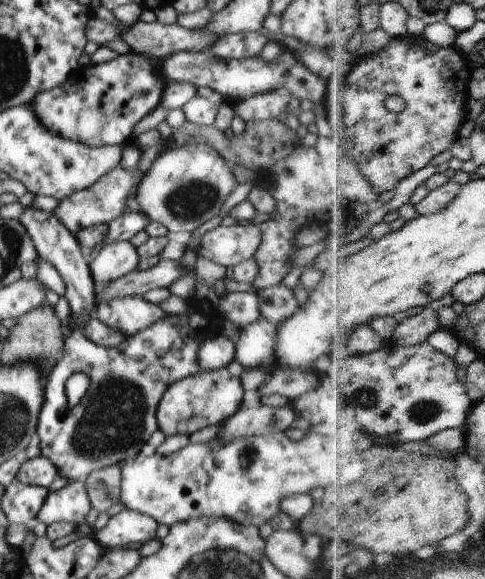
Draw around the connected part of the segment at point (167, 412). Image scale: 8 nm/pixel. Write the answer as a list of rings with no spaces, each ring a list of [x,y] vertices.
[[[227,367],[214,371],[201,371],[196,375],[178,380],[169,385],[158,404],[156,417],[160,430],[166,436],[185,434],[215,426],[233,416],[242,406],[244,386],[239,377],[231,375]]]

